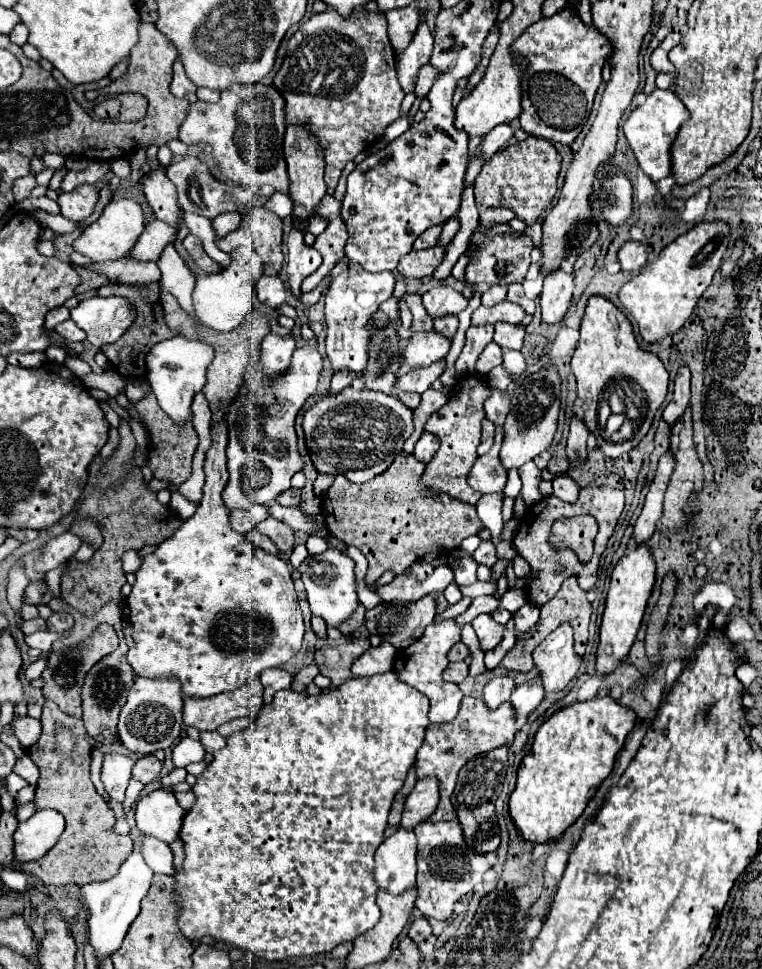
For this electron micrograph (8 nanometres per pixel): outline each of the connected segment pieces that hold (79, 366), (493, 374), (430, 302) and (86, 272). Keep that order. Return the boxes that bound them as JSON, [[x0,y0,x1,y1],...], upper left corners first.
[[64,357,92,377],[488,365,510,391],[422,285,468,319],[76,267,110,293]]

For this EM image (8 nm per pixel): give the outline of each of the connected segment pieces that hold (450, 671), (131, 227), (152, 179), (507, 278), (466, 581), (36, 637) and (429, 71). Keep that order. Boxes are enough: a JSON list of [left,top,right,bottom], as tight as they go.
[[444,661,468,683],[74,195,144,261],[144,161,180,227],[466,227,534,285],[454,551,478,585],[26,631,70,653],[416,63,438,97]]

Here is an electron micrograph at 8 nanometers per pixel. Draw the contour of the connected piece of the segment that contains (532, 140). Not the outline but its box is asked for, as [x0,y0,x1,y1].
[476,137,562,225]

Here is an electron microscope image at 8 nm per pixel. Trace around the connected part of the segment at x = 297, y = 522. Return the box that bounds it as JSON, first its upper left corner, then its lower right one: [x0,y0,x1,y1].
[270,503,326,535]

